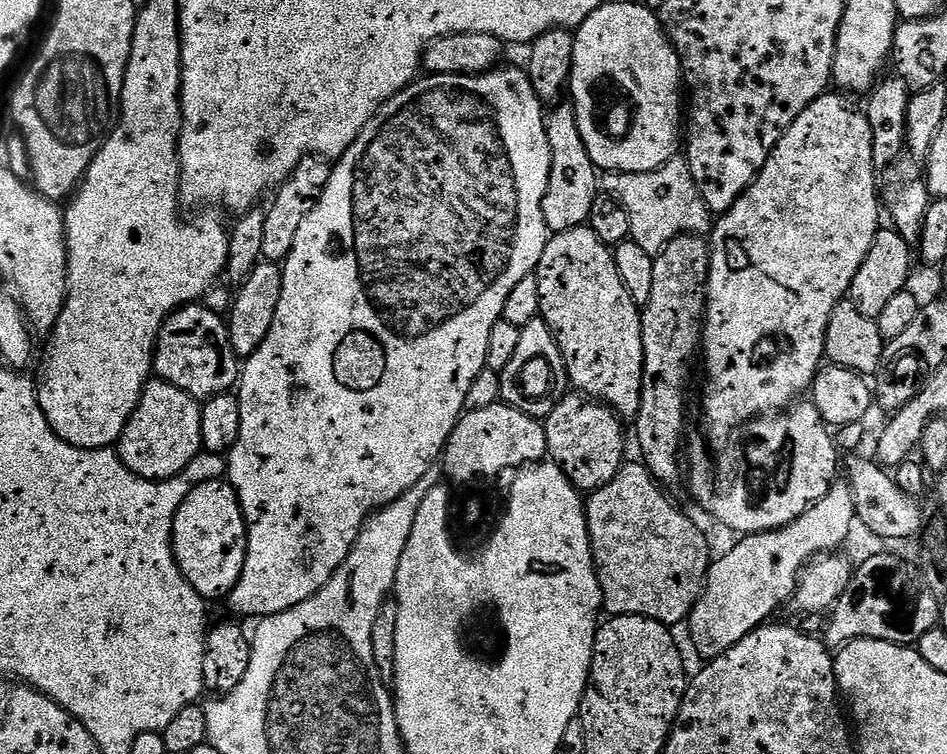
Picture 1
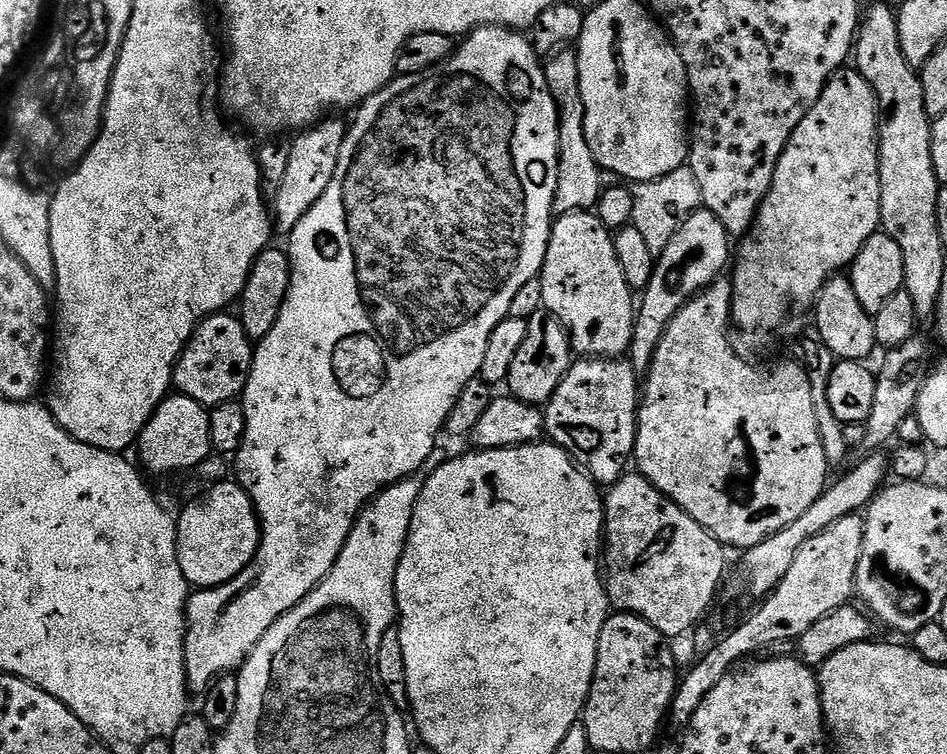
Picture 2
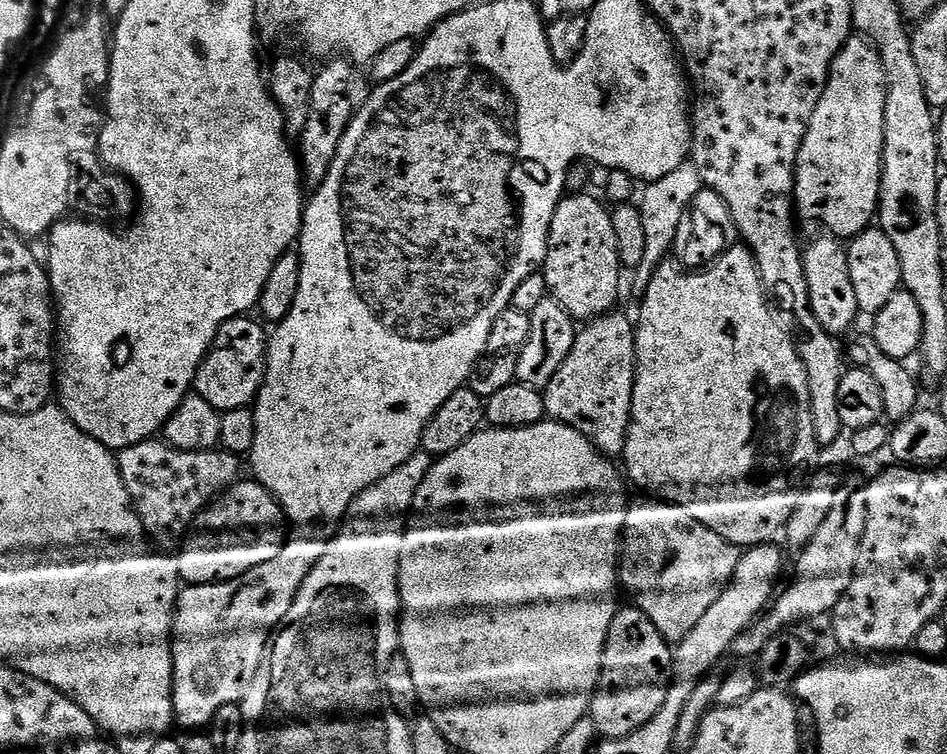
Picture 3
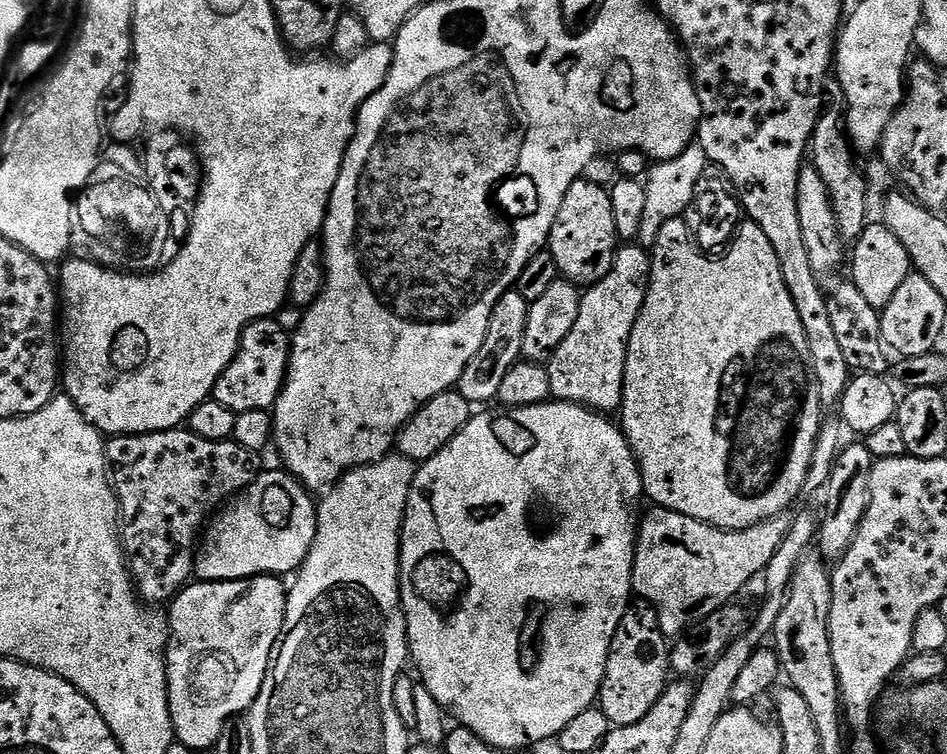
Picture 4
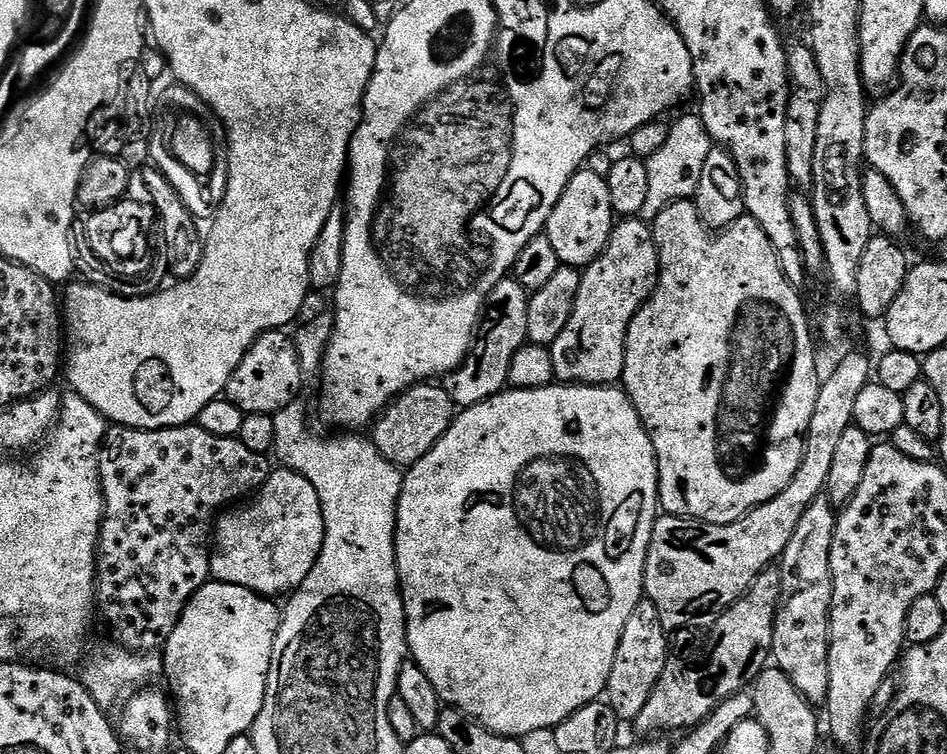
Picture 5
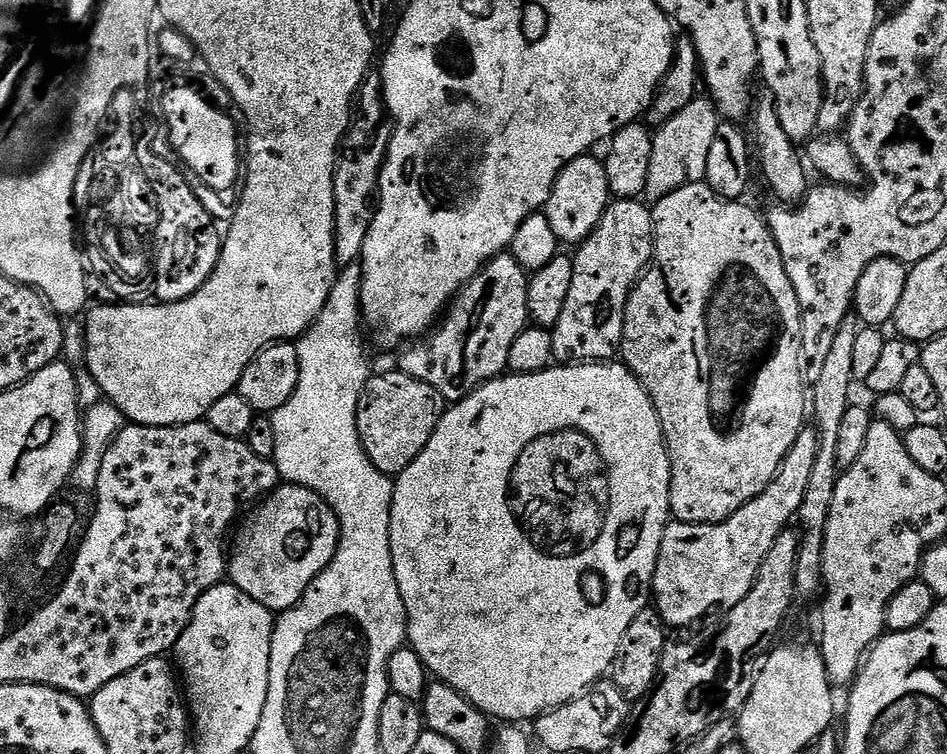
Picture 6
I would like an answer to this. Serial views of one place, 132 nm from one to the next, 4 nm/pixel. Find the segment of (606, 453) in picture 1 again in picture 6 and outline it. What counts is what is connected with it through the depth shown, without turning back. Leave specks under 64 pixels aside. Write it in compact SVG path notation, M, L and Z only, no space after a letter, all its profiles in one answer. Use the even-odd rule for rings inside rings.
M613 199L602 214L598 226L572 256L574 282L562 318L558 318L552 333L552 354L561 365L594 364L617 359L624 311L628 296L644 269L652 263L652 243L656 231L652 225L652 208L643 199Z

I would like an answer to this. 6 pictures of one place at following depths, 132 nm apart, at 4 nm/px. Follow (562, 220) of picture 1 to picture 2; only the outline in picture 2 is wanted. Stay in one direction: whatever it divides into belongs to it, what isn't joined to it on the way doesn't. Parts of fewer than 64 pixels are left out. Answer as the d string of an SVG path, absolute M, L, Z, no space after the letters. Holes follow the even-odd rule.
M565 46L549 55L543 61L546 82L550 86L550 94L556 103L556 109L560 111L560 161L558 162L558 186L556 197L552 203L557 213L586 212L595 209L600 201L602 183L602 169L600 163L594 158L590 142L586 142L586 130L584 129L584 103L582 102L582 90L580 89L580 71L578 70L578 51L575 47Z

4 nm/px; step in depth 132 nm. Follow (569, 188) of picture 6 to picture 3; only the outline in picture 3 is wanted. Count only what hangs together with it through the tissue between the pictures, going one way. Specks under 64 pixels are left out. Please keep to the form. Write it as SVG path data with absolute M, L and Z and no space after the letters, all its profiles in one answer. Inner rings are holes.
M585 194L565 195L563 199L561 199L560 205L554 210L552 224L548 228L548 253L544 255L544 263L542 265L542 271L546 278L546 286L548 287L551 299L557 300L569 314L580 322L587 322L595 317L603 316L617 307L616 299L620 296L620 272L622 273L622 265L618 258L618 242L614 242L614 226L612 225L611 211L609 211L603 203L600 205L594 197L584 195Z

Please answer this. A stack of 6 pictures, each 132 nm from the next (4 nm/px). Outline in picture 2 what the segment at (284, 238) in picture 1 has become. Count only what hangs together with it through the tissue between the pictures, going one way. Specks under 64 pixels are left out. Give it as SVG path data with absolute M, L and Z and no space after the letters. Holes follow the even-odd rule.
M325 118L311 128L303 129L300 136L290 144L290 163L286 165L286 174L282 177L282 186L271 197L270 212L274 217L274 232L277 237L287 238L310 214L314 202L326 194L326 186L330 186L334 178L334 170L338 170L338 158L342 150L342 142L348 137L349 125L336 118Z

